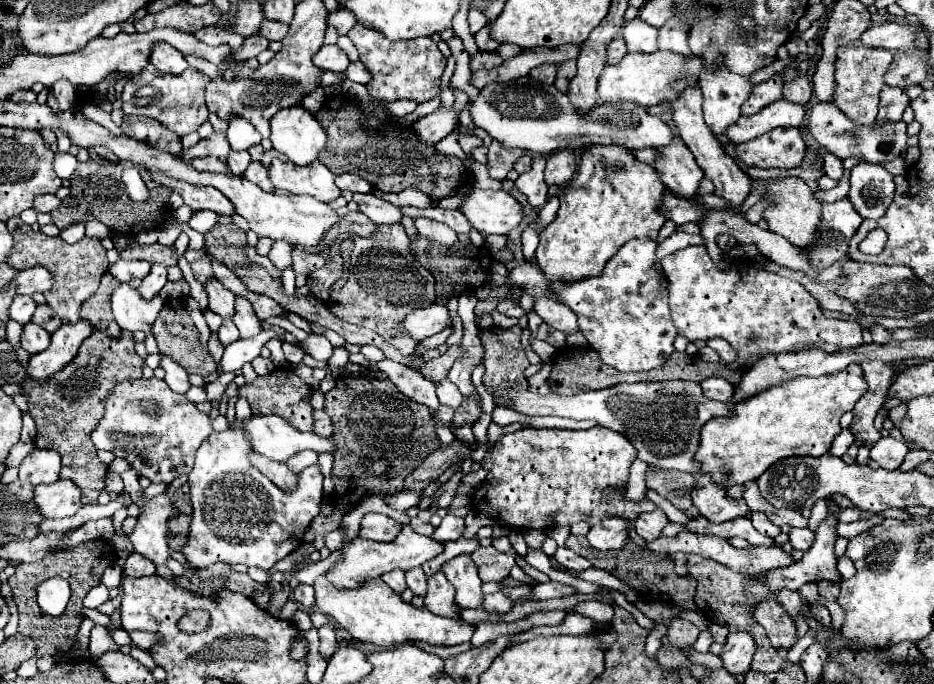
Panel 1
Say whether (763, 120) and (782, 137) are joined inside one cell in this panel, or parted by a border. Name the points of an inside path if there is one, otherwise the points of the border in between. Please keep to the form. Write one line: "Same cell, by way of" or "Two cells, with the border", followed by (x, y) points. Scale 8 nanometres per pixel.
Two cells, with the border (734, 145), (759, 138), (759, 136), (778, 127), (803, 128)

